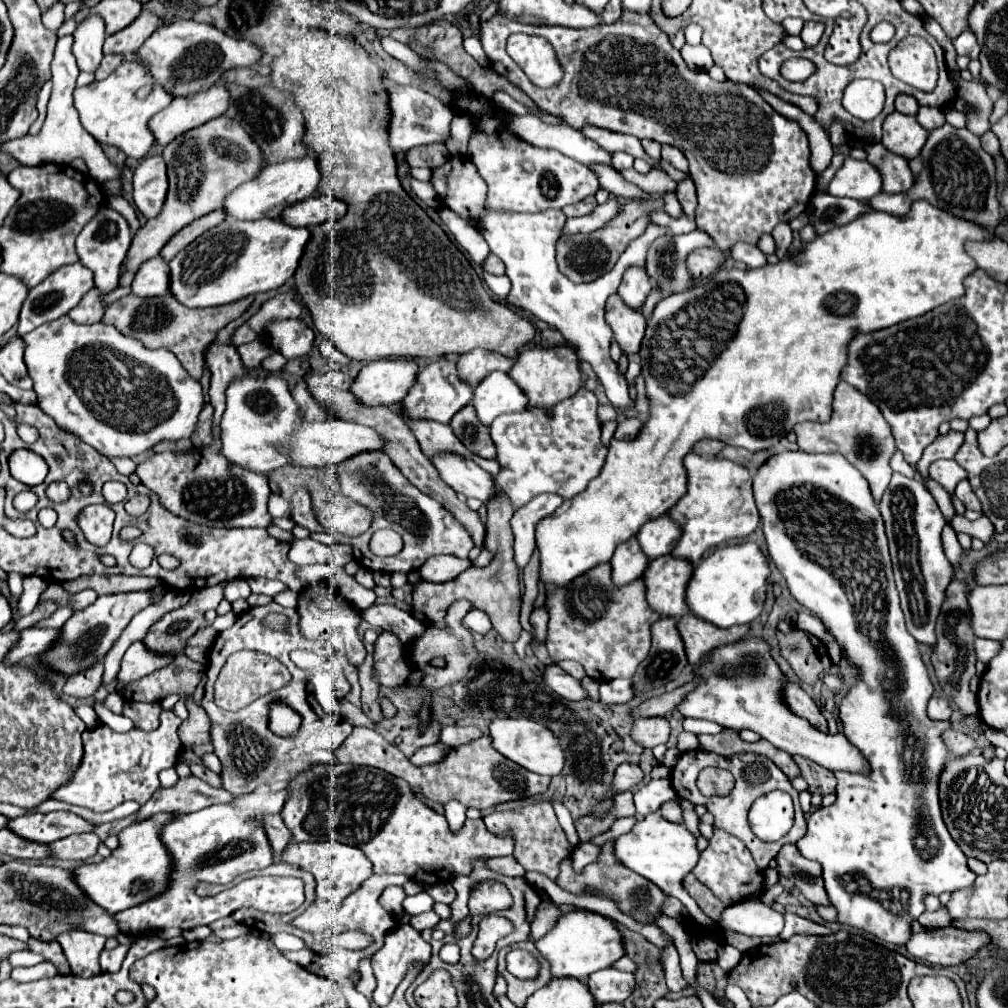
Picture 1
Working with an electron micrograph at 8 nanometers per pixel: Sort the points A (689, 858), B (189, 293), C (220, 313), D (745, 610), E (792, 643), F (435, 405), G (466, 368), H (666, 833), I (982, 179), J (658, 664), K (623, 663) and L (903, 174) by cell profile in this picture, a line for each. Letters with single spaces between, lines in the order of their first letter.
A H
B
C
D
E
F
G
I
J
K
L

